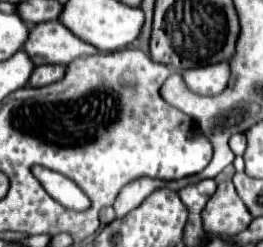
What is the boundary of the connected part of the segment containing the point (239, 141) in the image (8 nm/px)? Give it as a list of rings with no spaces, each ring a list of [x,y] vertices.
[[[243,133],[233,135],[233,137],[229,139],[229,147],[231,147],[231,151],[233,151],[235,155],[243,155],[243,151],[245,151],[245,147],[247,147],[245,135],[243,135]]]

